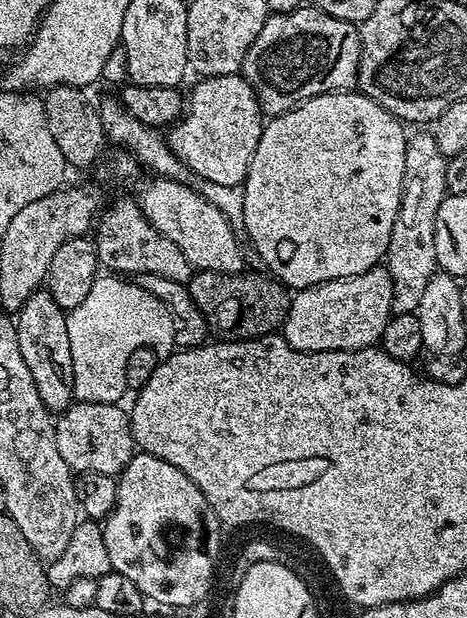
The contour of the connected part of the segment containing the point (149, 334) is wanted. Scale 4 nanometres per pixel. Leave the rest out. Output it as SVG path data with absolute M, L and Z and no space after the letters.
M114 274L99 275L88 298L69 309L66 321L68 342L72 342L75 401L119 403L128 392L126 374L137 348L151 348L158 358L169 356L176 348L170 310L148 291Z

